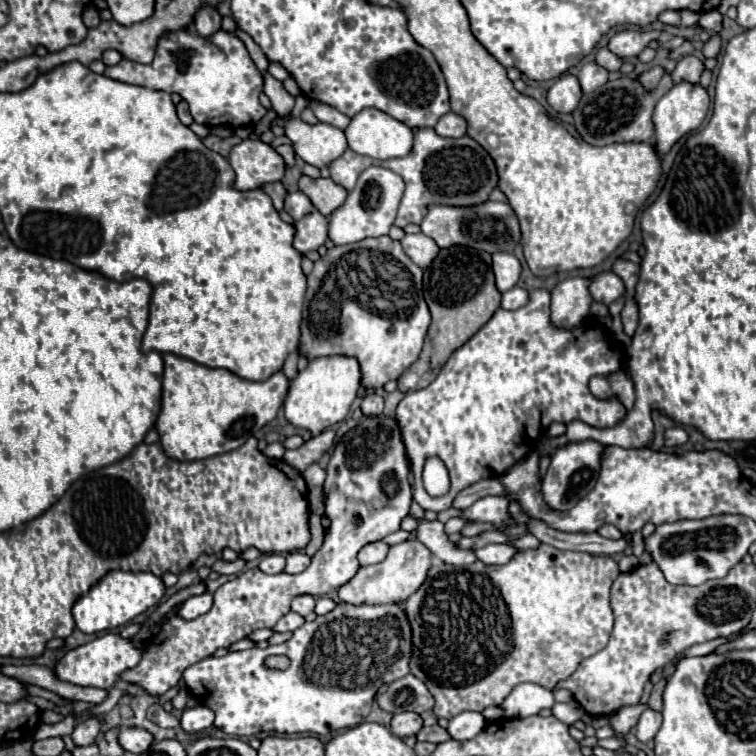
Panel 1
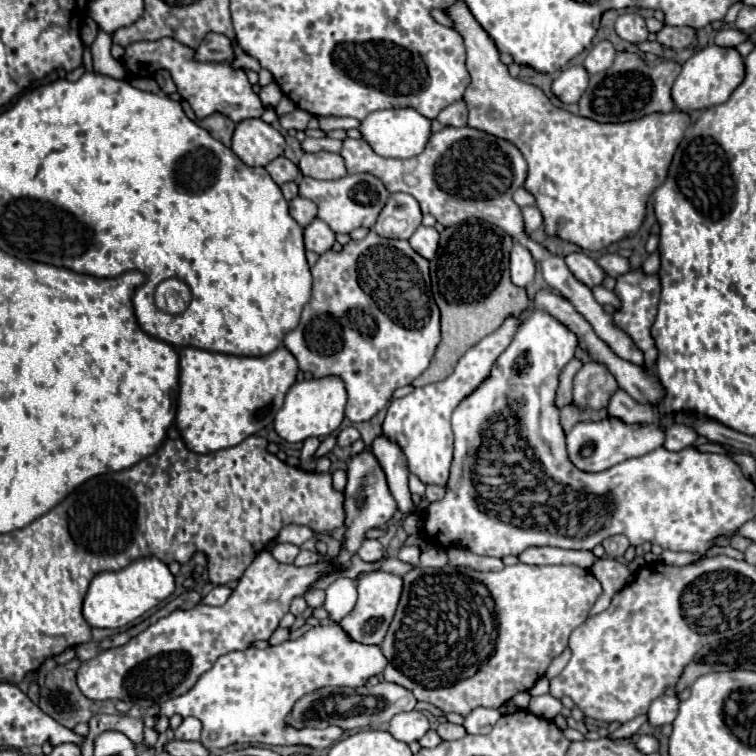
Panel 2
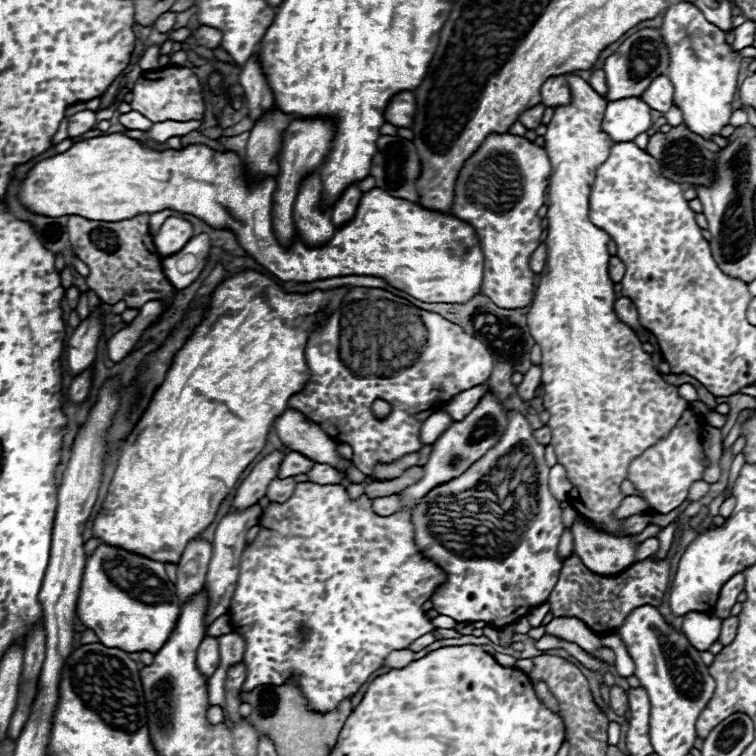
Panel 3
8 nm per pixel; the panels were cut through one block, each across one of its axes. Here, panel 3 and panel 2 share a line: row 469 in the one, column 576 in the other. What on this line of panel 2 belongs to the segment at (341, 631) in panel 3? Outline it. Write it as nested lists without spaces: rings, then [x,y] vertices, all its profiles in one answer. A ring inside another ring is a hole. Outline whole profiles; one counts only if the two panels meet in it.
[[[606,418],[604,422],[578,422],[566,434],[566,450],[568,460],[582,472],[602,472],[630,458],[644,456],[664,444],[664,432],[658,424],[652,426],[628,426],[622,420]]]

